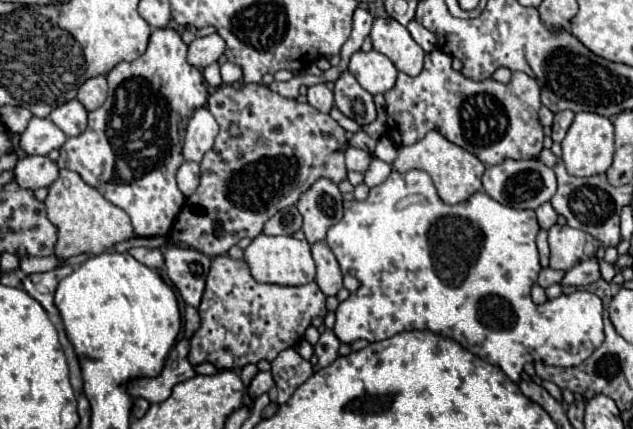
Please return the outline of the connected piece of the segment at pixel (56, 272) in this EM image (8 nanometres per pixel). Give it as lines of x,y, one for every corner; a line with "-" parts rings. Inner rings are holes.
63,265
63,267
55,267
51,271
45,271
45,273
31,273
23,279
25,291
45,307
45,311
51,315
51,319
61,319
59,311
53,303
53,295
55,295
59,281
70,275
71,271
73,271
73,267

